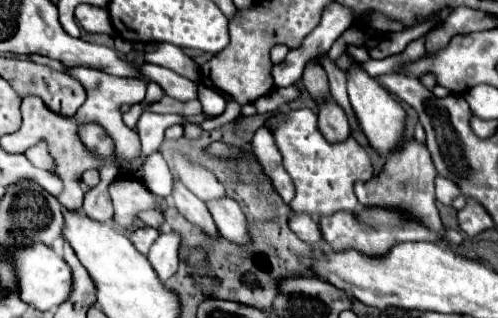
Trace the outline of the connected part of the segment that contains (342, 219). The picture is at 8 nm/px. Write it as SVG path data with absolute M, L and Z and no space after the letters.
M339 211L339 213L333 213L329 217L321 217L319 219L319 229L325 237L325 241L335 249L335 251L343 251L343 249L355 249L363 255L369 255L369 257L385 257L389 251L391 251L391 245L397 245L397 243L403 243L407 241L430 241L438 243L444 246L449 244L460 245L463 243L463 237L458 230L447 229L445 237L442 238L437 234L427 229L427 227L405 227L405 229L397 229L397 227L369 227L369 225L361 225L359 221L355 221L353 213L349 211Z

